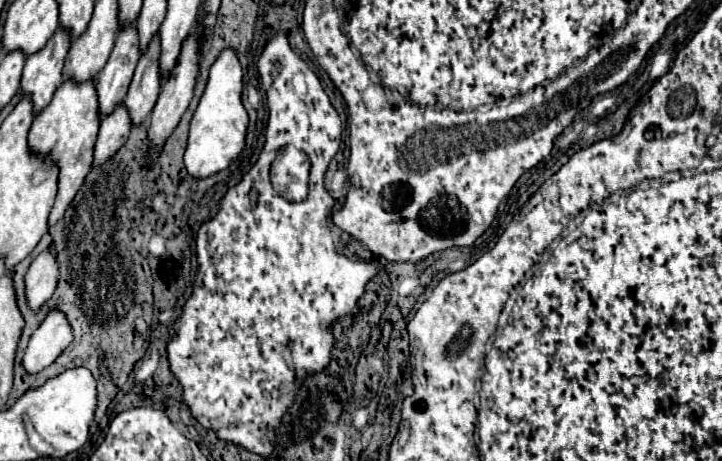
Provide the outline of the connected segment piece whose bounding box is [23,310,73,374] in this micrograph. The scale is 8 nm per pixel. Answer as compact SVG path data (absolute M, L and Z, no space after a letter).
M51 310L43 324L33 332L25 354L23 354L23 368L29 374L37 374L43 368L51 366L57 356L69 346L73 340L69 322L65 322L65 316L59 310Z

